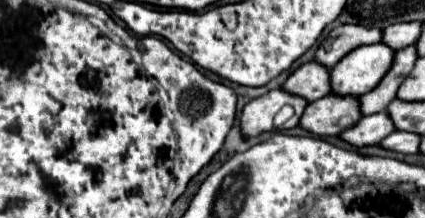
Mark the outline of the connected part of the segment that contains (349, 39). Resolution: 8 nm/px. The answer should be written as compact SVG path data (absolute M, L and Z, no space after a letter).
M340 25L328 33L328 37L316 49L314 61L324 67L334 67L344 55L362 45L372 45L380 41L380 29L368 29L360 25Z

